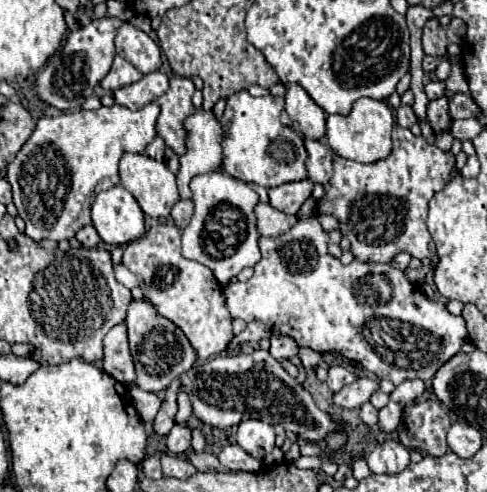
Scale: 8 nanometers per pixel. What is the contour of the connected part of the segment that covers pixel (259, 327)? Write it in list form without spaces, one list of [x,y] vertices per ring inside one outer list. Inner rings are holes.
[[[253,320],[247,324],[247,328],[239,334],[239,336],[233,336],[233,342],[229,344],[229,352],[233,352],[237,346],[241,346],[243,342],[259,342],[263,338],[271,338],[271,332],[265,324],[261,324],[259,320]]]

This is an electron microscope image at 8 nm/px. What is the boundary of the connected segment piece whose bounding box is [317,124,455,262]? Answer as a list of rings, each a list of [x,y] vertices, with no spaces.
[[[393,126],[393,150],[385,160],[373,164],[361,164],[337,156],[333,160],[333,176],[327,184],[325,196],[317,202],[317,210],[331,214],[339,220],[339,230],[351,240],[351,252],[361,262],[391,262],[399,252],[409,252],[411,256],[423,260],[435,256],[435,244],[427,230],[427,206],[433,194],[449,182],[455,170],[453,152],[443,152],[429,144],[423,136],[413,136],[409,128]]]

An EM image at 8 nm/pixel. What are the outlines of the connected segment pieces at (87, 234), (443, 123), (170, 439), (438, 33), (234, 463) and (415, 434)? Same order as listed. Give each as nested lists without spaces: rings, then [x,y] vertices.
[[[87,224],[87,226],[81,228],[81,230],[77,230],[75,238],[77,238],[77,240],[81,242],[81,246],[85,246],[85,248],[95,248],[95,246],[101,242],[97,230],[95,230],[91,224]]]
[[[441,96],[433,102],[429,102],[427,106],[427,122],[431,124],[433,132],[447,132],[451,128],[451,118],[449,118],[449,110],[447,110],[447,96]]]
[[[175,424],[167,436],[167,450],[173,454],[187,452],[191,446],[191,428],[185,424]]]
[[[437,18],[429,20],[423,28],[423,50],[427,56],[445,56],[447,54],[447,46],[451,42],[461,44],[463,42],[463,22],[453,18],[453,22],[449,26],[441,26],[437,22]]]
[[[229,444],[219,452],[219,462],[229,470],[247,470],[247,472],[259,472],[263,462],[249,456],[241,446]]]
[[[429,398],[403,410],[401,424],[397,428],[399,440],[405,448],[419,450],[427,456],[445,456],[449,452],[445,434],[451,426],[451,418],[439,400]]]

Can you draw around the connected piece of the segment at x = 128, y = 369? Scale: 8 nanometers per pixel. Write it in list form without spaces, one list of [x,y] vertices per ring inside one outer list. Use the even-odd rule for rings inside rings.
[[[117,324],[113,326],[105,340],[105,356],[103,356],[103,370],[113,376],[115,380],[119,380],[125,386],[133,386],[135,384],[135,366],[133,366],[133,358],[129,354],[129,342],[127,342],[127,328],[125,324]]]

